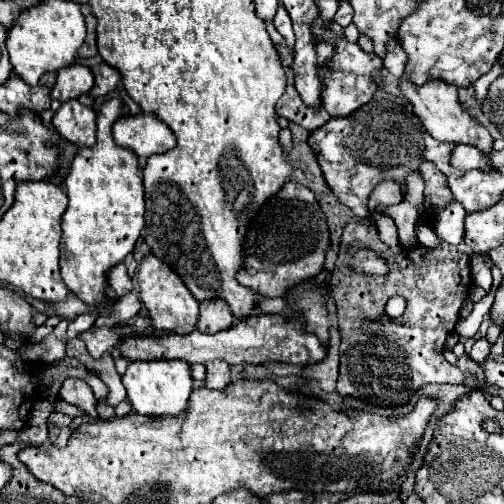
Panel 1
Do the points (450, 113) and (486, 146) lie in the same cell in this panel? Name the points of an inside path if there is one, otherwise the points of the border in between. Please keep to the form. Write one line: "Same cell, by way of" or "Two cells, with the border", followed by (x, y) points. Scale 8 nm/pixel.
Same cell, by way of (486, 139)

